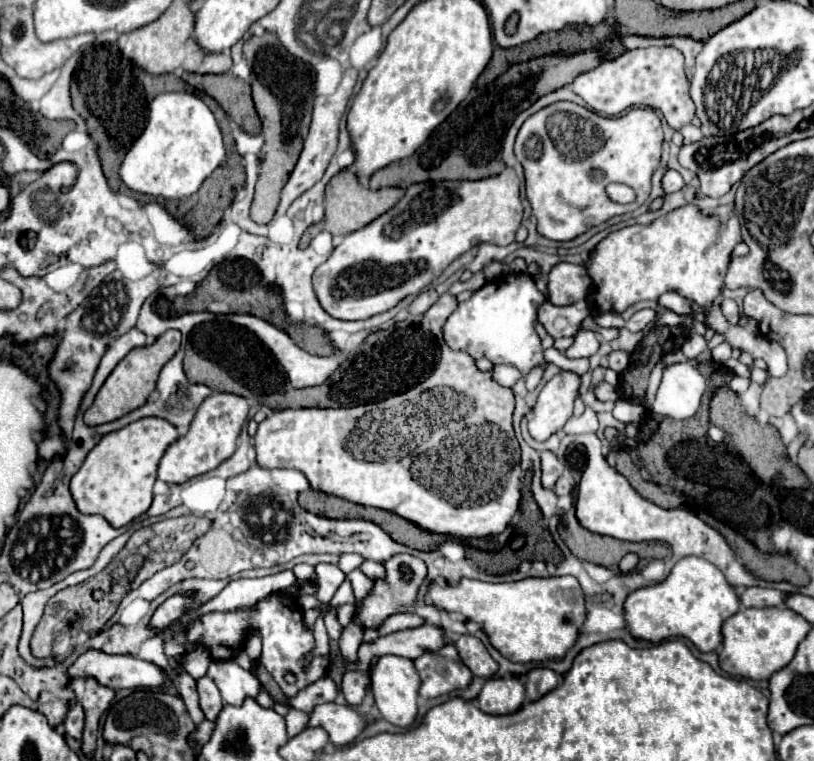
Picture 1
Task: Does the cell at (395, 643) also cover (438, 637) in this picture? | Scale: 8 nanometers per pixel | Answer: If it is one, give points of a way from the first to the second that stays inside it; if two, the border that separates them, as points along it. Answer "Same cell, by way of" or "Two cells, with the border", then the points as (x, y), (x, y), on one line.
Same cell, by way of (416, 640)

